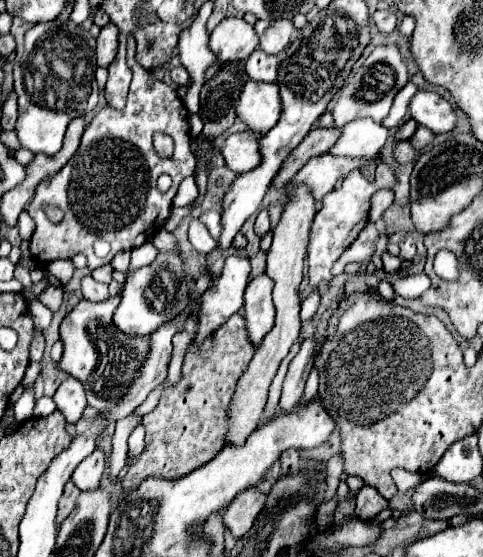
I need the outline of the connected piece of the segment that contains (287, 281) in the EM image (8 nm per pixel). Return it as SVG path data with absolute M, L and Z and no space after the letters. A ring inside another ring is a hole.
M302 186L296 188L296 192L288 198L286 210L280 218L280 224L274 232L274 240L272 240L272 246L270 246L270 252L268 252L266 274L276 284L274 286L276 324L264 336L262 346L256 350L250 366L246 368L246 372L240 376L240 380L236 384L232 404L228 406L228 432L224 436L224 444L240 446L258 428L264 406L266 406L266 400L268 400L270 382L276 376L280 362L286 358L292 344L298 340L298 334L300 334L300 294L298 294L298 286L302 282L302 268L304 268L302 264L304 264L304 256L306 256L308 232L310 232L310 224L312 224L314 214L316 214L316 210L314 210L312 194L308 192L308 188L302 188Z

